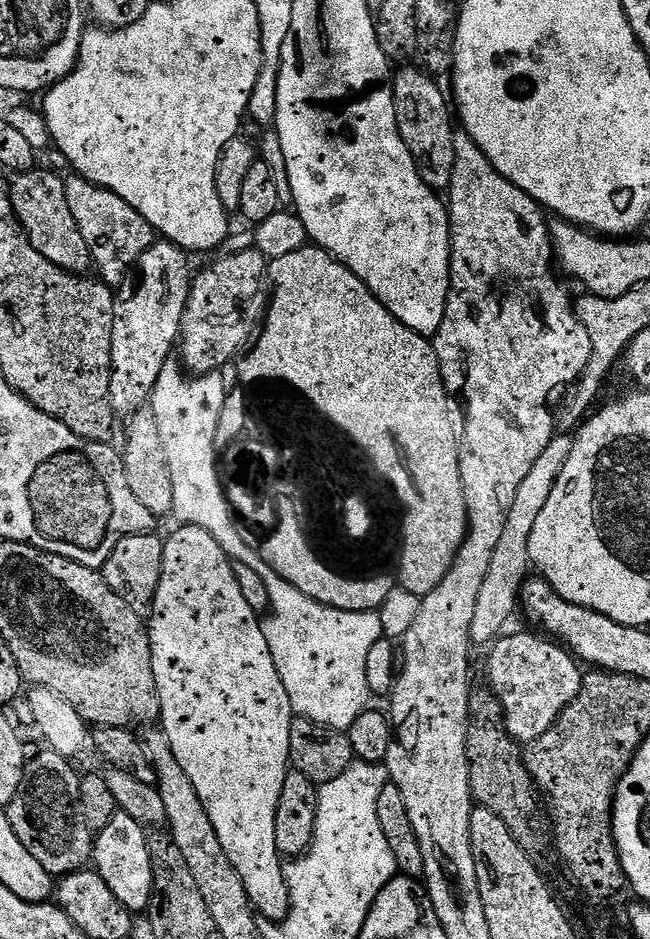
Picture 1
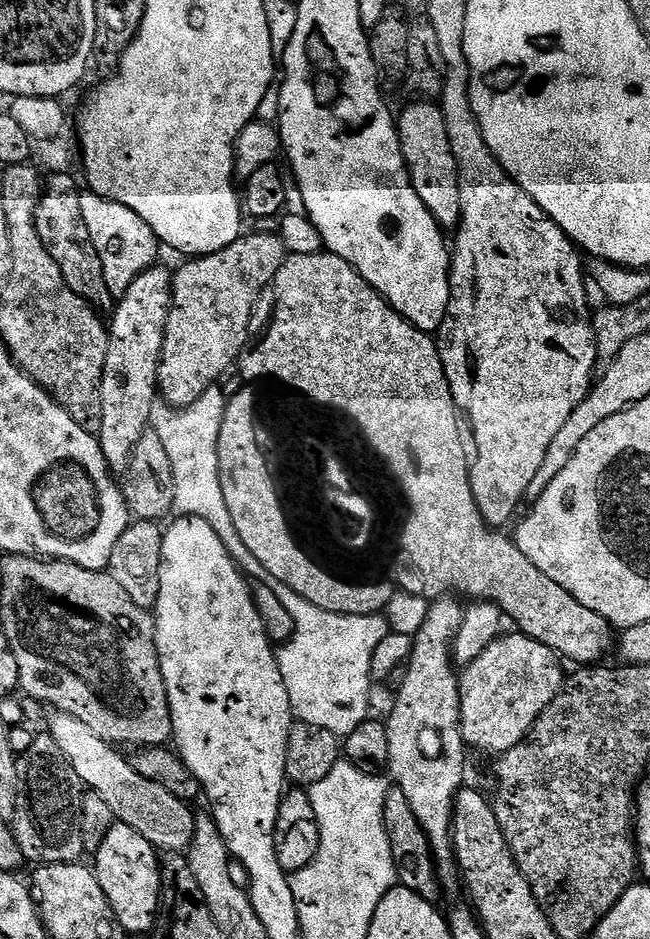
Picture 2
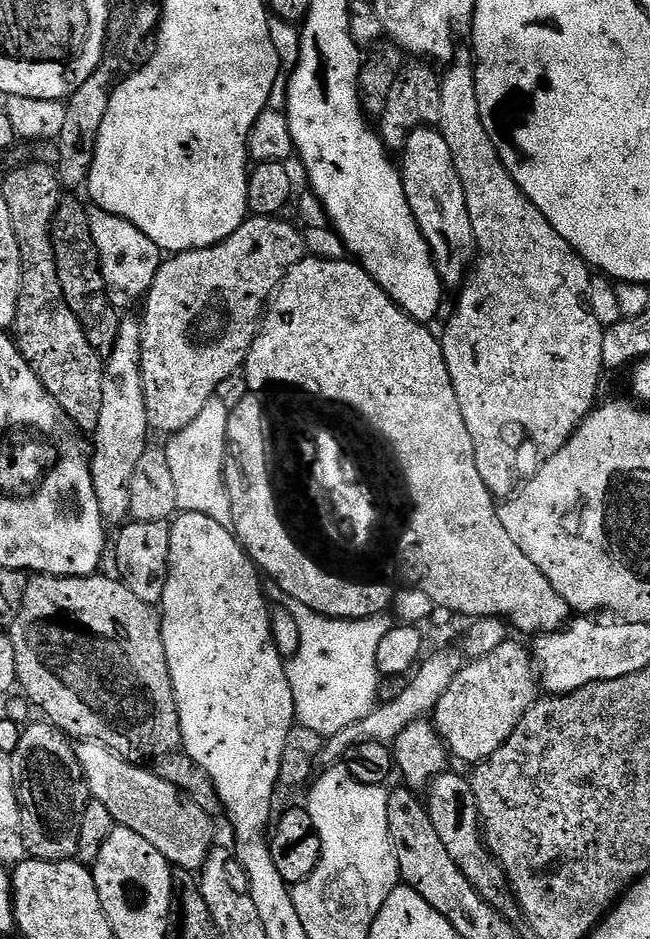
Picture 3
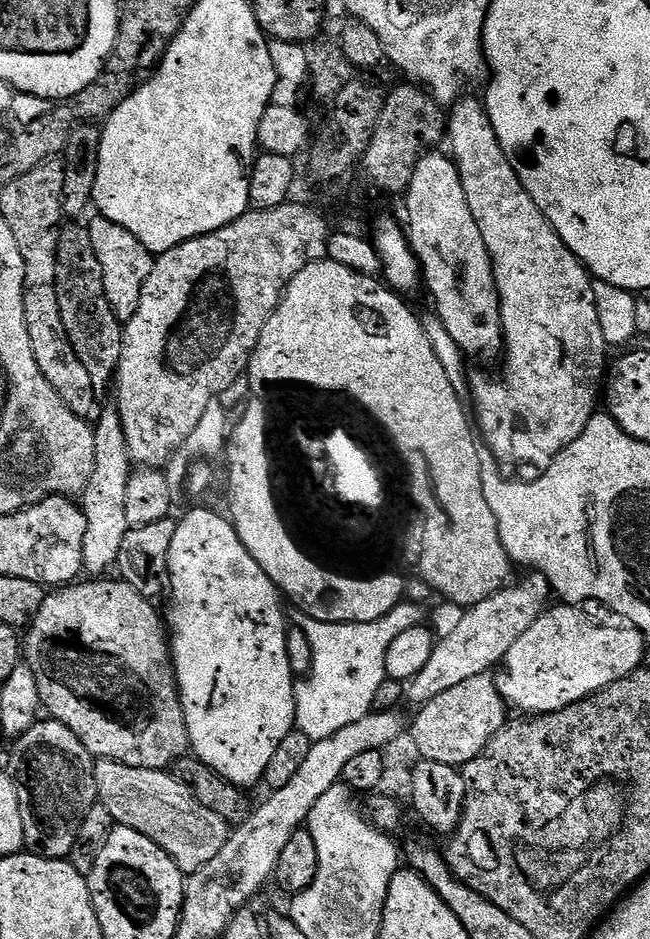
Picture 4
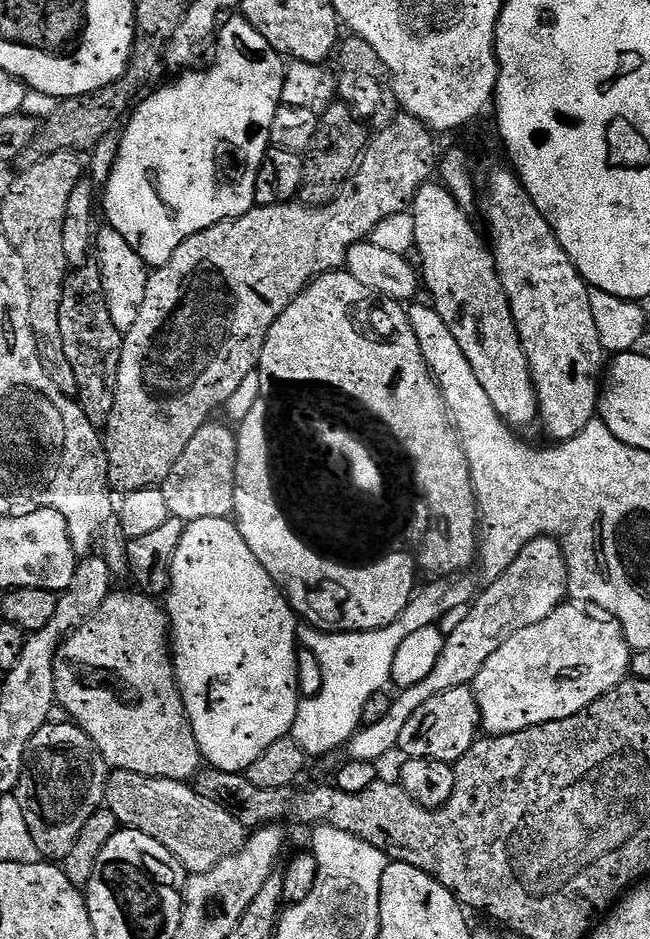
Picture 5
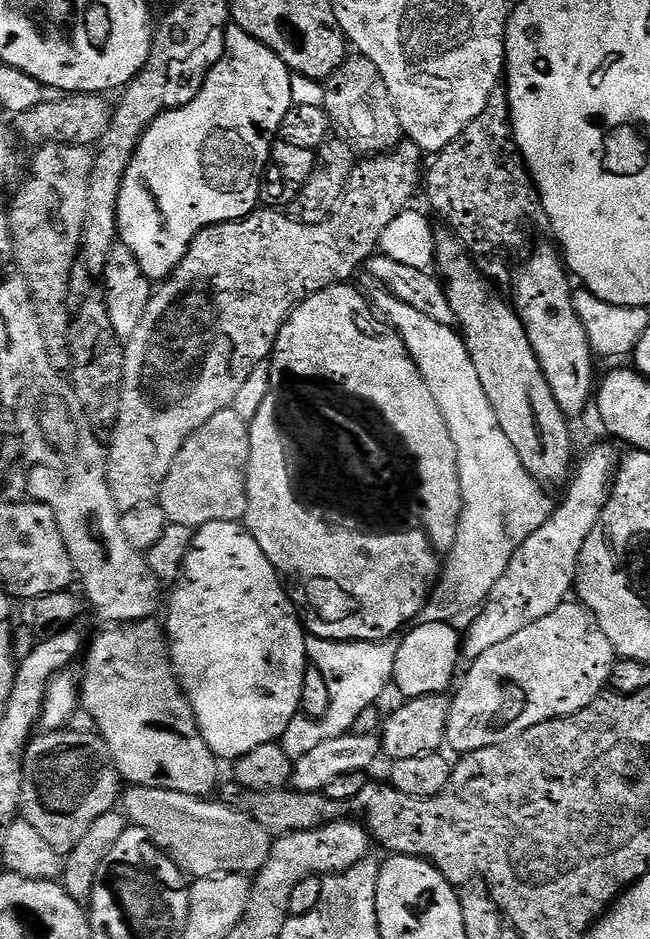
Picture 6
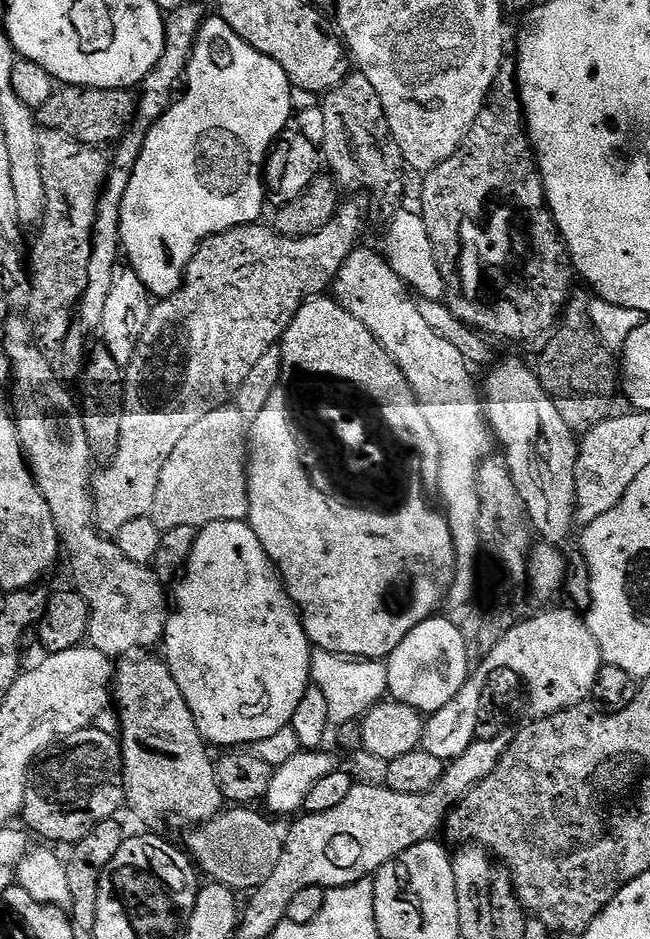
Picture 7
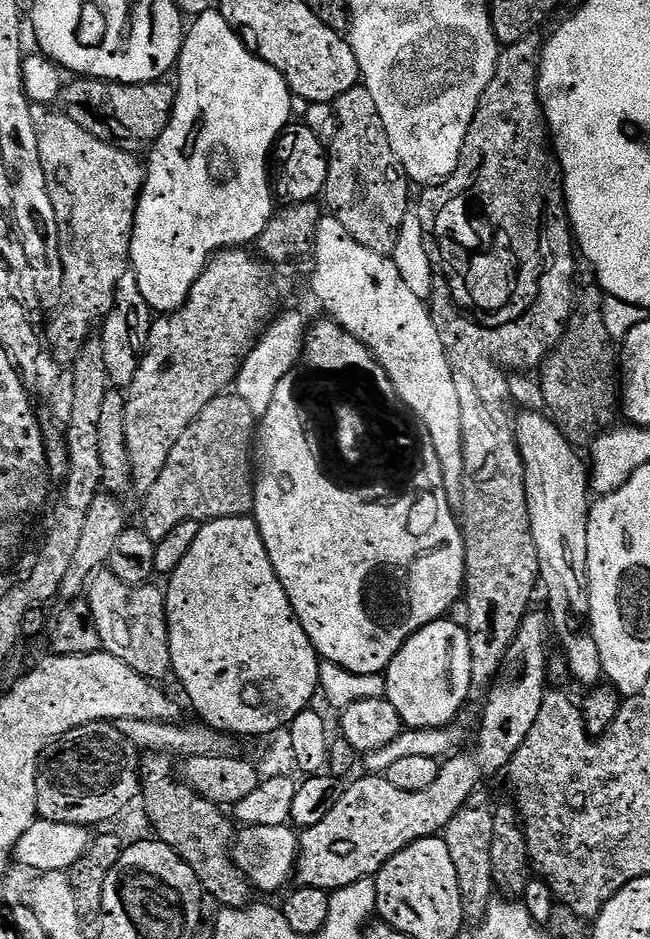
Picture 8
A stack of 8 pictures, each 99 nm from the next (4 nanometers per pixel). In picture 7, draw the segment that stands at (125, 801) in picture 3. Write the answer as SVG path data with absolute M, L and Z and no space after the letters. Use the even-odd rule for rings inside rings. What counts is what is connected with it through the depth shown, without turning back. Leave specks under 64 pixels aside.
M232 806L215 816L213 820L207 820L202 825L193 827L192 833L188 836L187 851L191 859L198 865L199 871L204 872L215 883L224 884L233 890L251 890L262 886L270 874L274 874L274 866L278 866L278 858L282 858L282 846L286 835L283 827L275 824L275 819L263 816L260 812L251 812L253 809L248 806Z

